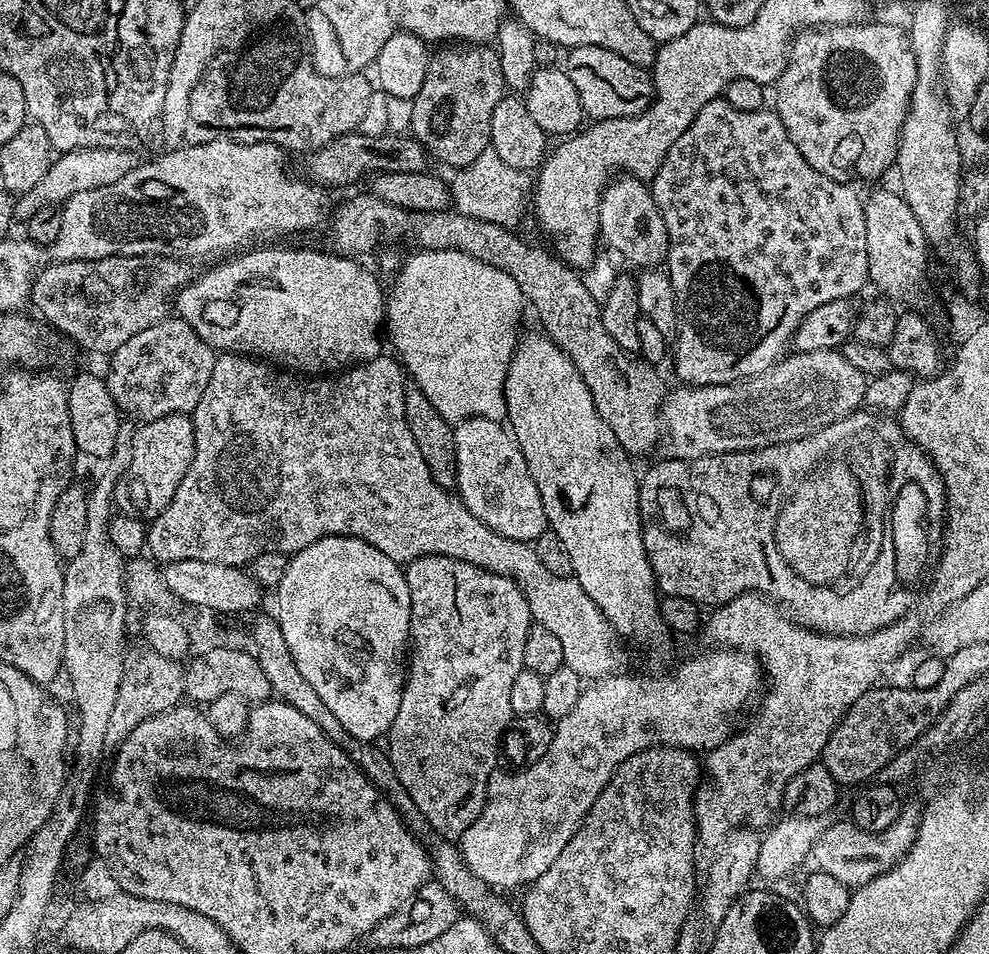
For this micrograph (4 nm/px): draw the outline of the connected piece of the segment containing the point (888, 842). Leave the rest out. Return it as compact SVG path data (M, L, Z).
M905 803L901 807L900 817L894 822L894 826L888 826L881 832L862 830L848 818L837 819L814 843L810 857L811 863L819 871L838 878L838 882L842 882L849 890L860 888L866 882L886 874L886 870L893 868L907 854L920 829L921 811L919 803Z

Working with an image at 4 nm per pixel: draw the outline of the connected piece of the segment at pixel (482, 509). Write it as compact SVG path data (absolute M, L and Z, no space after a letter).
M475 416L459 421L452 433L456 451L455 491L466 510L506 538L535 542L548 528L548 519L546 510L542 510L538 486L511 431L499 420Z

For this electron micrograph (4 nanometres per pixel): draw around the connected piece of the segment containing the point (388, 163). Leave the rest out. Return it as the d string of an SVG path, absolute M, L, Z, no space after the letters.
M363 131L348 132L322 146L307 157L308 172L312 183L325 189L344 188L355 180L371 177L378 172L422 172L429 167L430 157L411 135L363 136Z

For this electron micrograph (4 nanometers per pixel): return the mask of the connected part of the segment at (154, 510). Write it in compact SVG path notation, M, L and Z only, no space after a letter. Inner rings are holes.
M179 412L170 414L166 418L154 418L143 421L140 429L130 436L132 441L132 457L128 469L120 473L120 480L116 483L114 504L125 516L138 516L145 522L151 522L170 506L178 486L182 486L182 478L186 478L186 470L190 470L190 462L194 458L194 426L191 415Z

